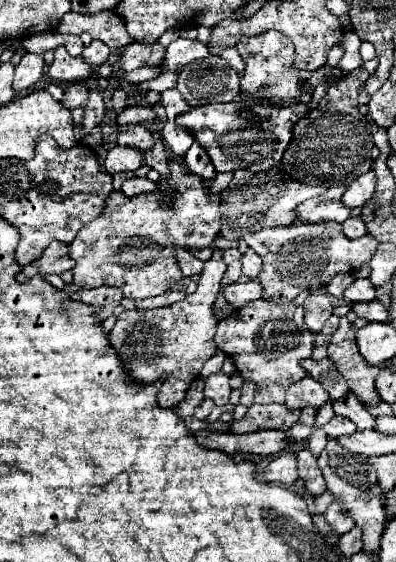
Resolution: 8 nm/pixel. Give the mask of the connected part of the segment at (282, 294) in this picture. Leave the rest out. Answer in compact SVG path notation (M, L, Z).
M295 223L281 225L271 229L261 229L255 233L243 235L245 243L263 259L261 285L265 301L291 301L303 289L319 289L325 277L333 277L337 273L357 271L365 261L369 261L379 241L371 233L365 233L359 239L347 239L343 235L341 223Z

